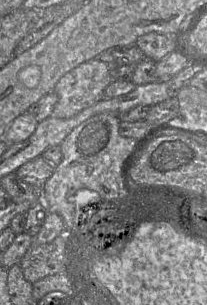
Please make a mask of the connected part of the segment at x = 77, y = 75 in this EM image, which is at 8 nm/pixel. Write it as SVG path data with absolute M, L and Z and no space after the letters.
M98 59L86 61L60 78L54 88L58 101L51 113L51 117L68 119L76 116L82 110L94 105L103 99L106 87L114 80L114 75L109 65Z

